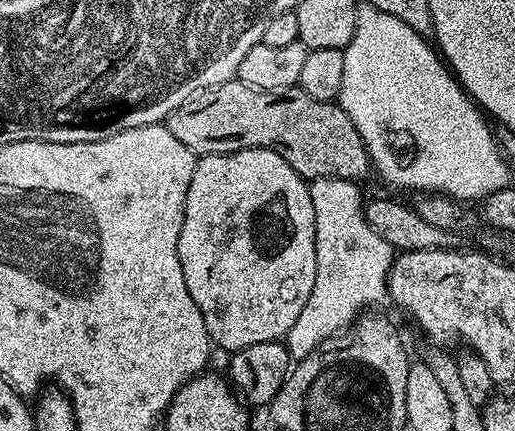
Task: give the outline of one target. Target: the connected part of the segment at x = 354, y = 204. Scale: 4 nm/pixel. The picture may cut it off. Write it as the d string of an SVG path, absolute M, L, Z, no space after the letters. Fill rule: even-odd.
M338 176L325 179L313 179L308 183L310 201L314 205L314 217L320 215L320 279L314 277L316 295L310 295L312 303L306 301L308 307L302 305L304 315L298 313L300 327L296 327L296 353L293 360L299 361L310 354L308 347L316 350L312 343L320 346L320 335L327 339L337 331L349 326L365 310L367 303L376 303L385 298L388 290L388 270L392 267L394 249L374 229L370 227L364 216L366 195L360 192L361 184L354 179L340 179Z

